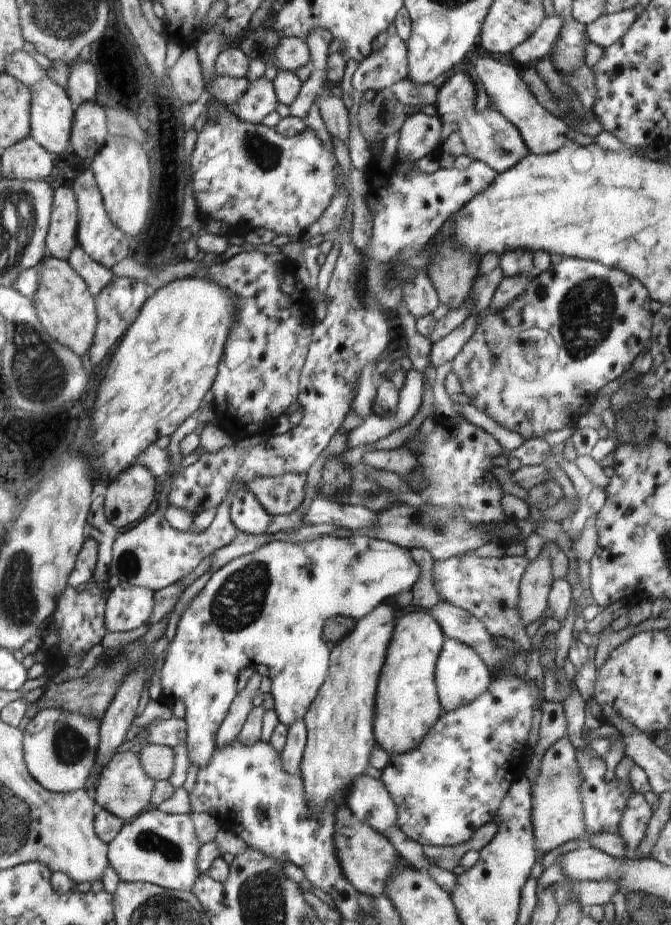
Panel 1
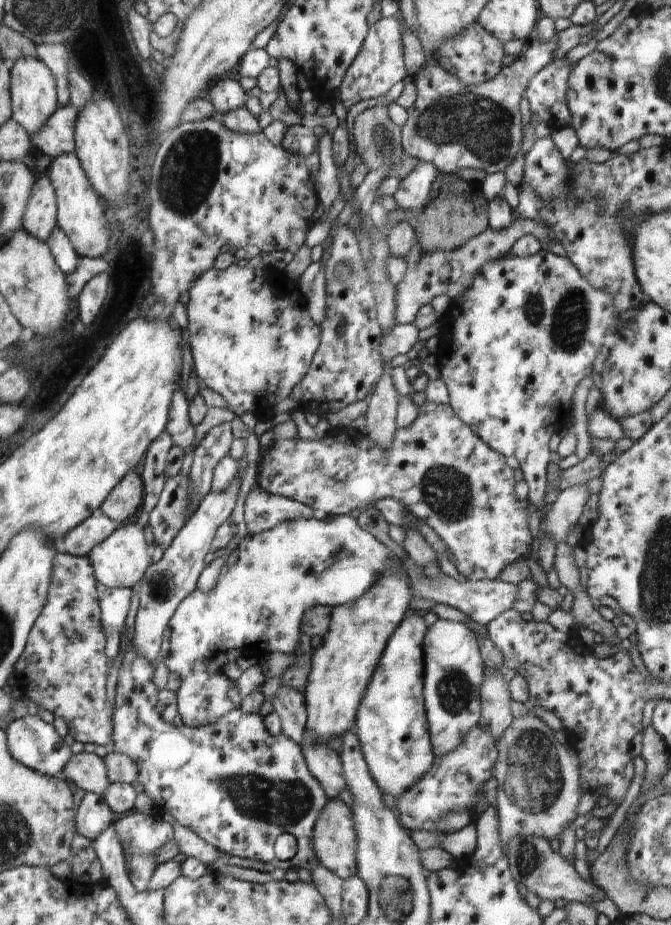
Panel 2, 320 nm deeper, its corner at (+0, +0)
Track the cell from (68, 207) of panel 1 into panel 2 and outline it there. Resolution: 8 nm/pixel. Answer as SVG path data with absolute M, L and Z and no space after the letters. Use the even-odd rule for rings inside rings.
M42 175L36 179L32 198L28 200L23 230L46 243L58 225L58 214L59 206L55 186L52 185L48 175Z

